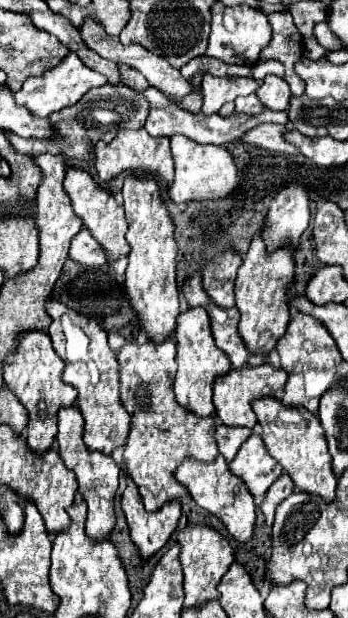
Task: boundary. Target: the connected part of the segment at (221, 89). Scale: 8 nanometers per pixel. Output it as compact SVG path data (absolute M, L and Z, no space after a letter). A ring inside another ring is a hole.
M205 74L201 80L203 88L203 114L215 114L225 102L233 102L237 96L253 94L263 80L255 78L215 78Z

